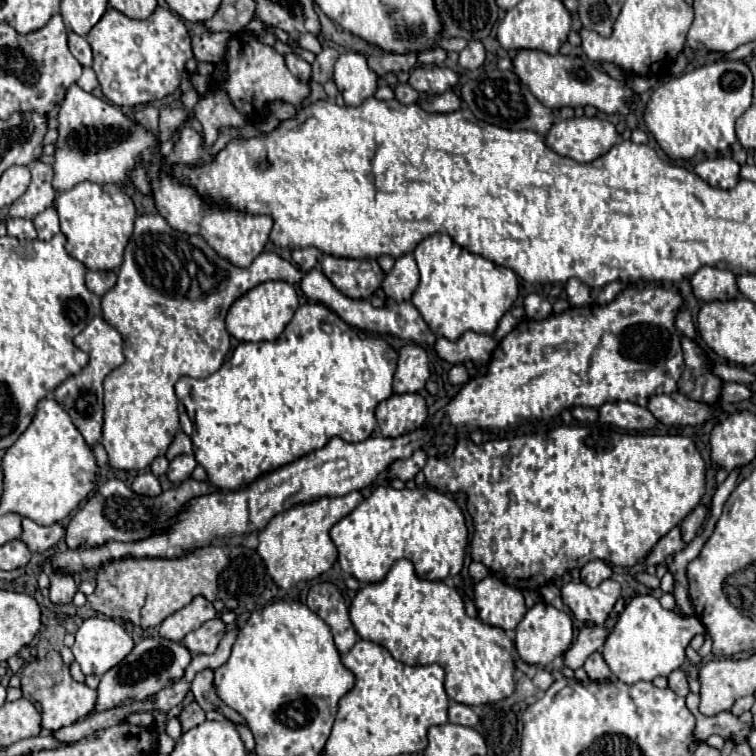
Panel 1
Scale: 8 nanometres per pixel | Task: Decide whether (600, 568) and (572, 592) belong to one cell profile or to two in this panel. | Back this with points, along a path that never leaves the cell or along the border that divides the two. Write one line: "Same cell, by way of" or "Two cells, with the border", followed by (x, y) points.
Two cells, with the border (580, 582), (585, 583), (585, 585), (588, 585), (589, 587), (595, 588), (598, 587), (603, 581), (605, 581), (605, 579), (612, 578)

